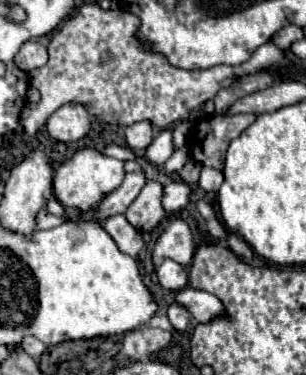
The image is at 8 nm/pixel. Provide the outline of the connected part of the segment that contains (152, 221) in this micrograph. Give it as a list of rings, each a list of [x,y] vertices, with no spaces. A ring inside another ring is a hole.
[[[147,181],[139,197],[125,211],[127,221],[141,233],[153,231],[165,217],[161,197],[163,197],[163,185],[159,181]]]

